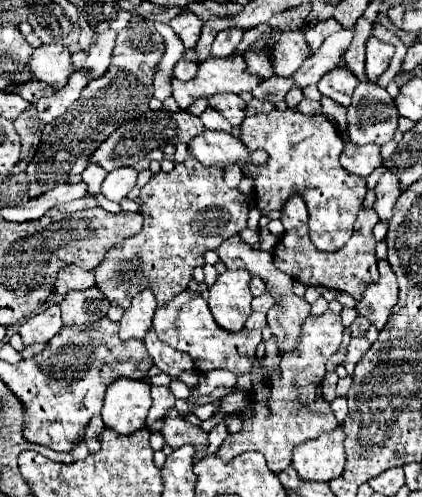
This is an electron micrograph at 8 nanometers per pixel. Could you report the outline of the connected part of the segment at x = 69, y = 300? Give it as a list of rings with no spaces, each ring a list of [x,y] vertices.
[[[97,286],[89,290],[71,290],[61,302],[63,324],[91,324],[103,318],[109,310],[109,300]]]

